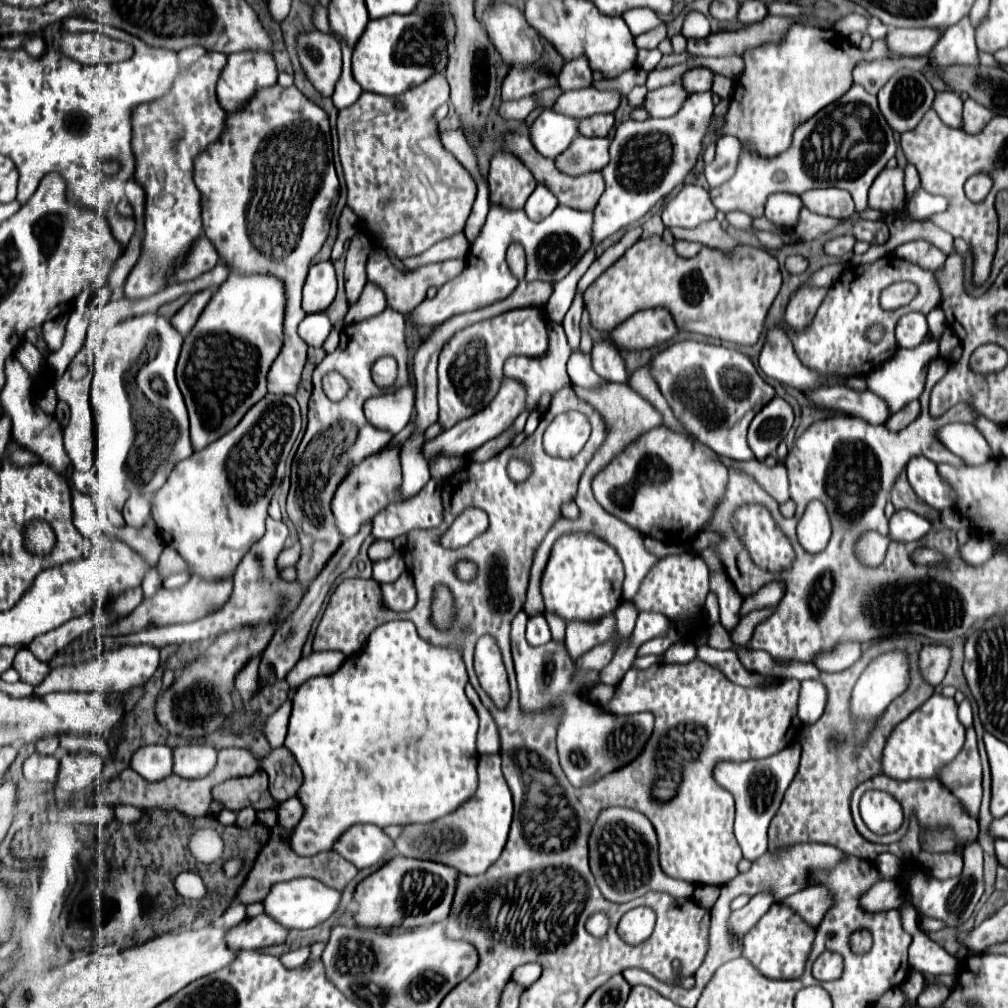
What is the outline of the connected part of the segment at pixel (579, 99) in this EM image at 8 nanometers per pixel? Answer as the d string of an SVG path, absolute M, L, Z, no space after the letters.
M584 87L562 93L554 109L560 113L568 113L570 117L584 119L596 113L614 113L620 107L622 99L624 95L618 89L598 91L594 87Z

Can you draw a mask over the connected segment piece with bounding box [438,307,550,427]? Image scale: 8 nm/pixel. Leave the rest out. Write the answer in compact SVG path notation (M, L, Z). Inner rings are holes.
M524 307L514 309L508 313L502 313L500 317L492 317L486 321L480 321L476 325L470 325L468 329L462 329L444 345L440 353L438 363L438 379L440 379L440 425L452 427L454 425L454 413L478 413L478 409L484 409L490 405L490 401L496 397L500 383L502 383L502 365L510 355L544 355L548 351L548 327L544 319L544 311L540 307Z

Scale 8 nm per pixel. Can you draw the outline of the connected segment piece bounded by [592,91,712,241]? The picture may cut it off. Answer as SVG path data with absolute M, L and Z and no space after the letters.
M704 91L688 97L688 105L684 105L684 109L680 109L674 117L626 121L618 125L610 145L610 163L602 169L606 191L594 209L596 221L592 235L596 241L602 241L620 231L620 227L638 221L660 199L684 183L702 151L702 139L710 117L712 91Z

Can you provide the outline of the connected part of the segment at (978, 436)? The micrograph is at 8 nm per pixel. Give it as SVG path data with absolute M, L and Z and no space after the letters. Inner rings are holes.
M948 423L936 431L938 441L966 465L984 465L994 457L984 435L968 423Z

